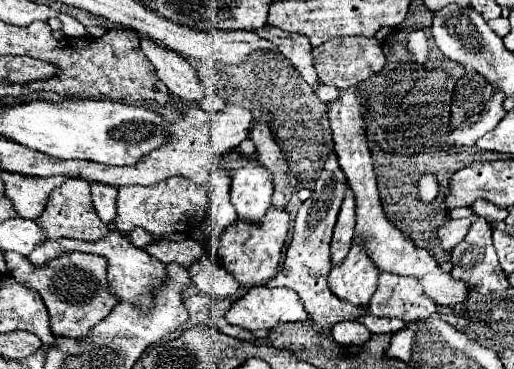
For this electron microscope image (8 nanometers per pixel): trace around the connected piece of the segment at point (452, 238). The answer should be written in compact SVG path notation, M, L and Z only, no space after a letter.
M476 217L465 218L465 220L449 220L443 224L443 228L437 232L439 240L441 240L441 246L445 250L451 250L455 248L463 238L465 238L465 232L469 230L471 222L474 222Z

